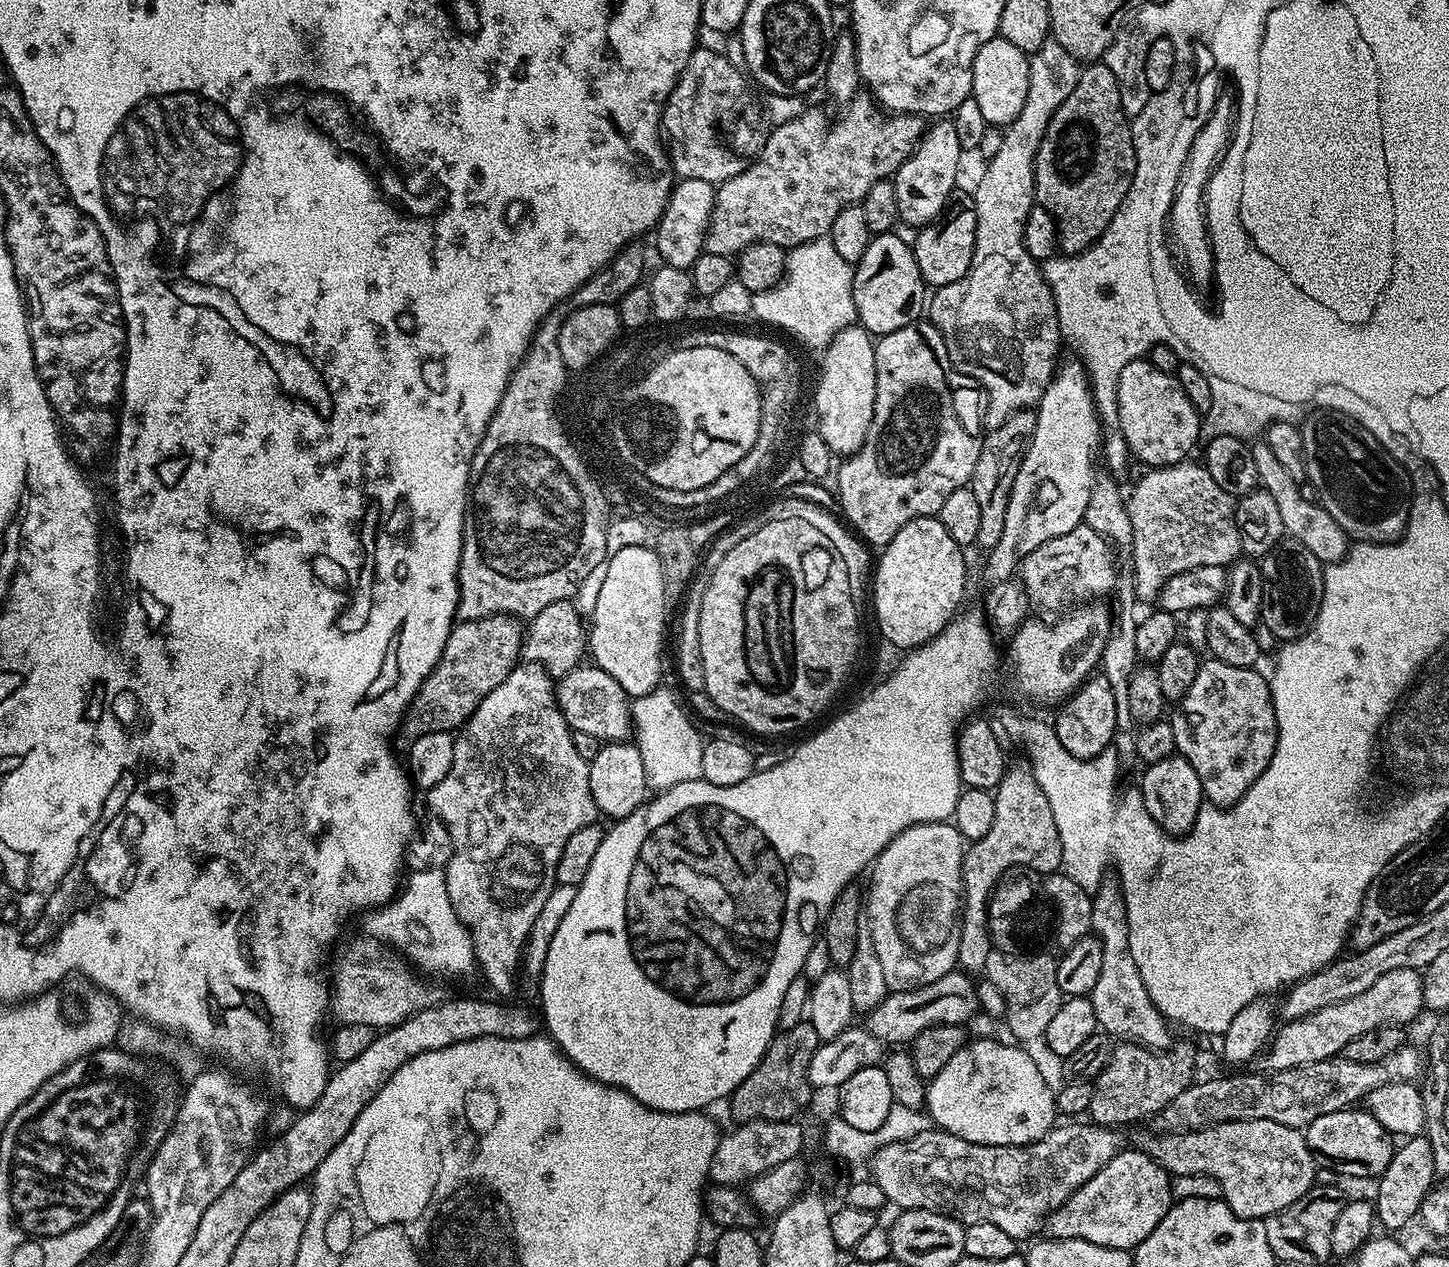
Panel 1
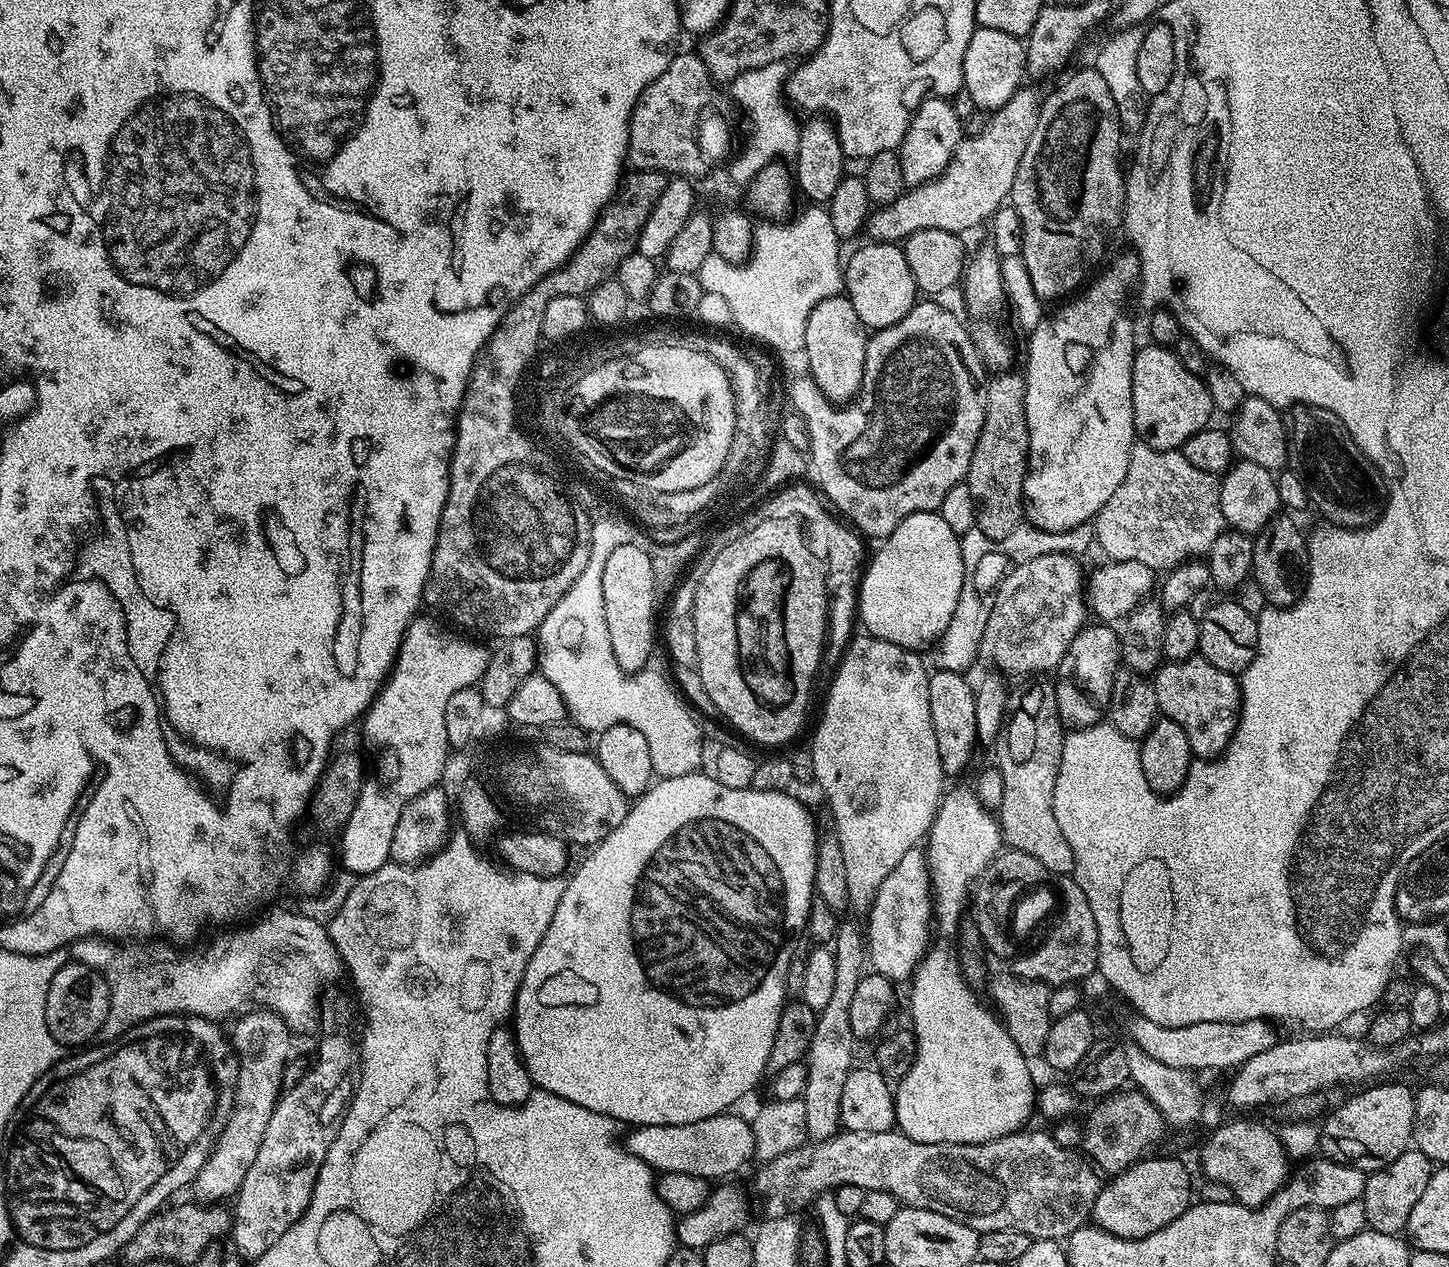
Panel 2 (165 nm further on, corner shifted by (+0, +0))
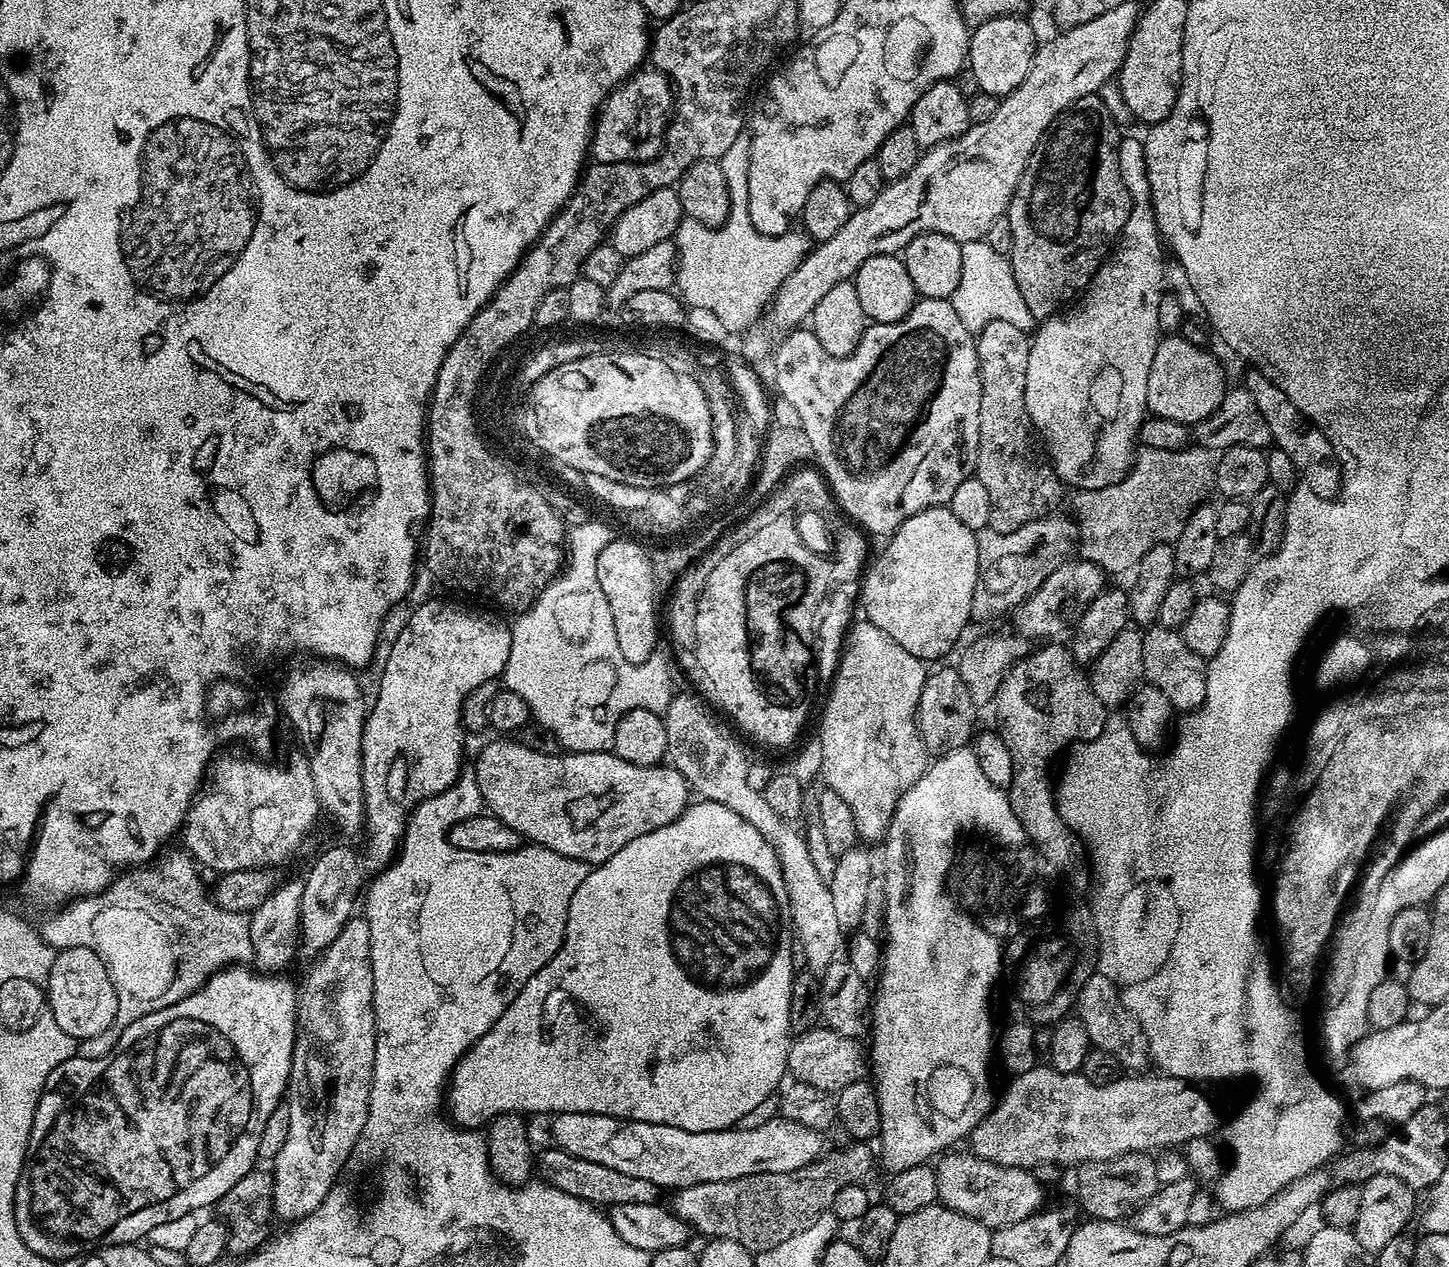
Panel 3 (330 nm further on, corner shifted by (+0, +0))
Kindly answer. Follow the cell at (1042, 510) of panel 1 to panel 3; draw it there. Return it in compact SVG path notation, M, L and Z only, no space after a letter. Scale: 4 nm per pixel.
M1121 135L1120 145L1118 146L1118 170L1122 174L1122 182L1126 182L1126 190L1132 199L1132 209L1118 237L1119 244L1121 243L1120 249L1116 253L1113 251L1107 257L1106 262L1101 263L1100 267L1097 268L1096 275L1092 277L1086 291L1079 297L1079 300L1081 300L1077 308L1072 308L1069 312L1061 311L1055 316L1050 316L1035 329L1034 335L1030 340L1030 363L1026 366L1026 390L1024 391L1024 397L1026 398L1026 410L1032 419L1033 429L1039 433L1043 443L1046 445L1046 455L1053 470L1060 475L1060 479L1065 485L1073 484L1073 489L1076 490L1081 488L1105 488L1111 484L1117 484L1128 473L1129 468L1132 467L1134 459L1132 440L1134 444L1138 436L1140 423L1146 419L1146 409L1148 407L1146 402L1146 382L1150 378L1150 362L1154 362L1154 350L1159 346L1162 339L1162 329L1158 322L1158 302L1160 301L1160 293L1164 284L1163 268L1166 254L1160 249L1162 235L1159 225L1156 224L1156 211L1152 209L1152 191L1150 190L1148 171L1146 170L1144 142L1139 135Z

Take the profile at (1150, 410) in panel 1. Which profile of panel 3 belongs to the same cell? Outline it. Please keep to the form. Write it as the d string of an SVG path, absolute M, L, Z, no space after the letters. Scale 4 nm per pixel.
M1168 334L1161 339L1159 346L1154 350L1154 362L1150 362L1150 378L1146 382L1147 411L1151 415L1195 426L1202 422L1202 418L1218 410L1226 391L1224 368L1208 351L1207 347L1195 345L1179 334Z

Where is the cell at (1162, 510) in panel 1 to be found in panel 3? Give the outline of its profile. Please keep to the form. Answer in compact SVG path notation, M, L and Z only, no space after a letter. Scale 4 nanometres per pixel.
M1189 446L1187 448L1179 448L1178 450L1154 450L1153 448L1141 447L1135 453L1132 461L1132 467L1129 468L1128 473L1123 476L1117 484L1111 484L1105 488L1081 488L1075 493L1072 504L1076 507L1076 514L1074 513L1075 525L1078 529L1078 552L1083 559L1094 562L1099 568L1103 568L1105 573L1112 574L1112 572L1120 572L1123 568L1128 570L1135 569L1136 564L1142 558L1142 554L1146 554L1146 550L1150 550L1159 544L1172 544L1182 534L1182 526L1190 518L1190 514L1200 507L1209 499L1208 491L1213 491L1216 483L1216 465L1214 463L1214 456L1209 449L1199 446Z

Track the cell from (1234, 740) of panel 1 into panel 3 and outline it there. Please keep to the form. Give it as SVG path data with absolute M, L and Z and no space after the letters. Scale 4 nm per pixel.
M1149 627L1143 633L1142 664L1144 680L1151 687L1162 690L1177 713L1187 714L1203 707L1208 697L1208 666L1205 657L1194 654L1194 650L1186 646L1183 635L1177 629Z

